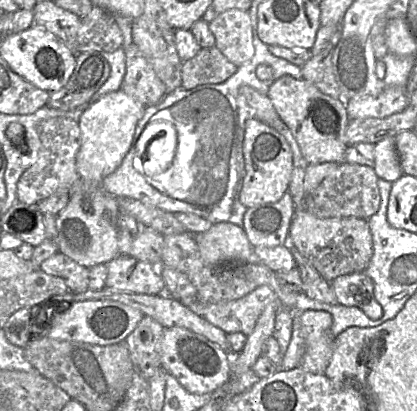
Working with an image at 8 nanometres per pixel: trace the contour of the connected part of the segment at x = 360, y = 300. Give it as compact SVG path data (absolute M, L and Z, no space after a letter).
M365 272L339 276L332 282L337 302L344 306L362 305L374 299L374 282Z

